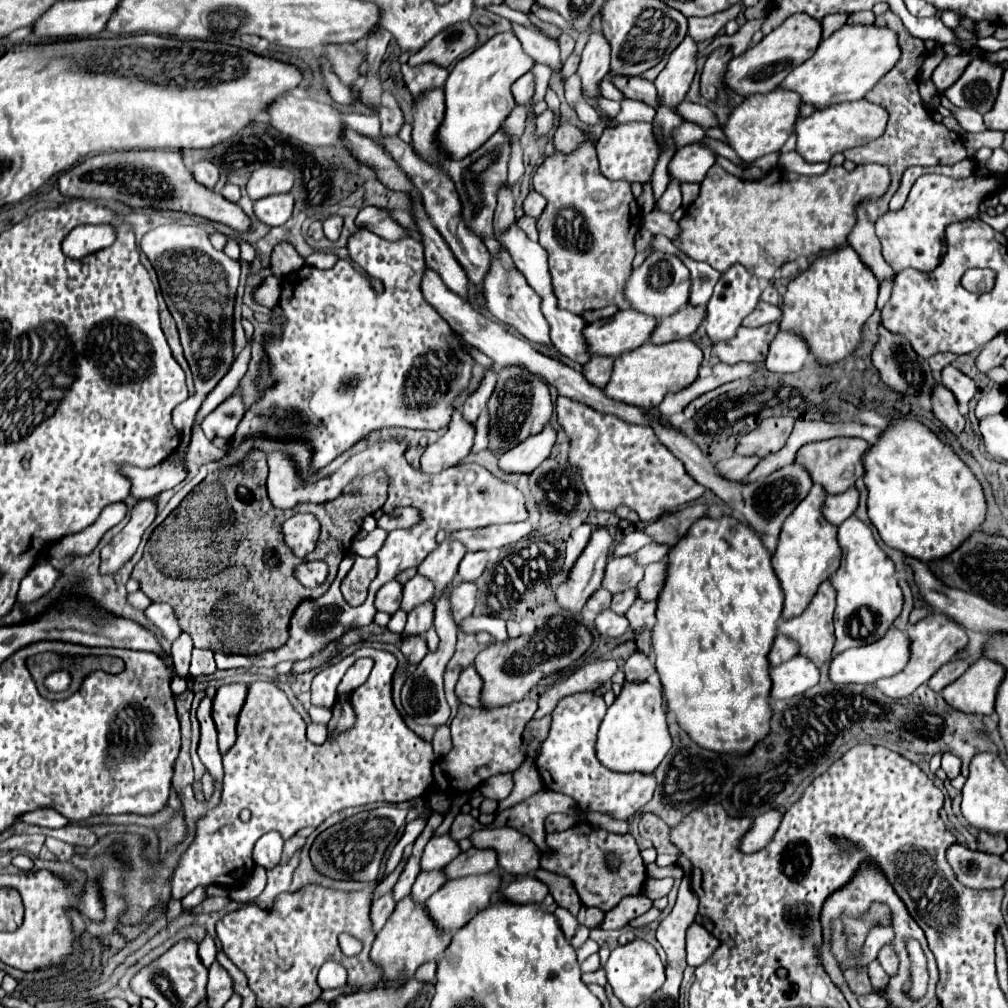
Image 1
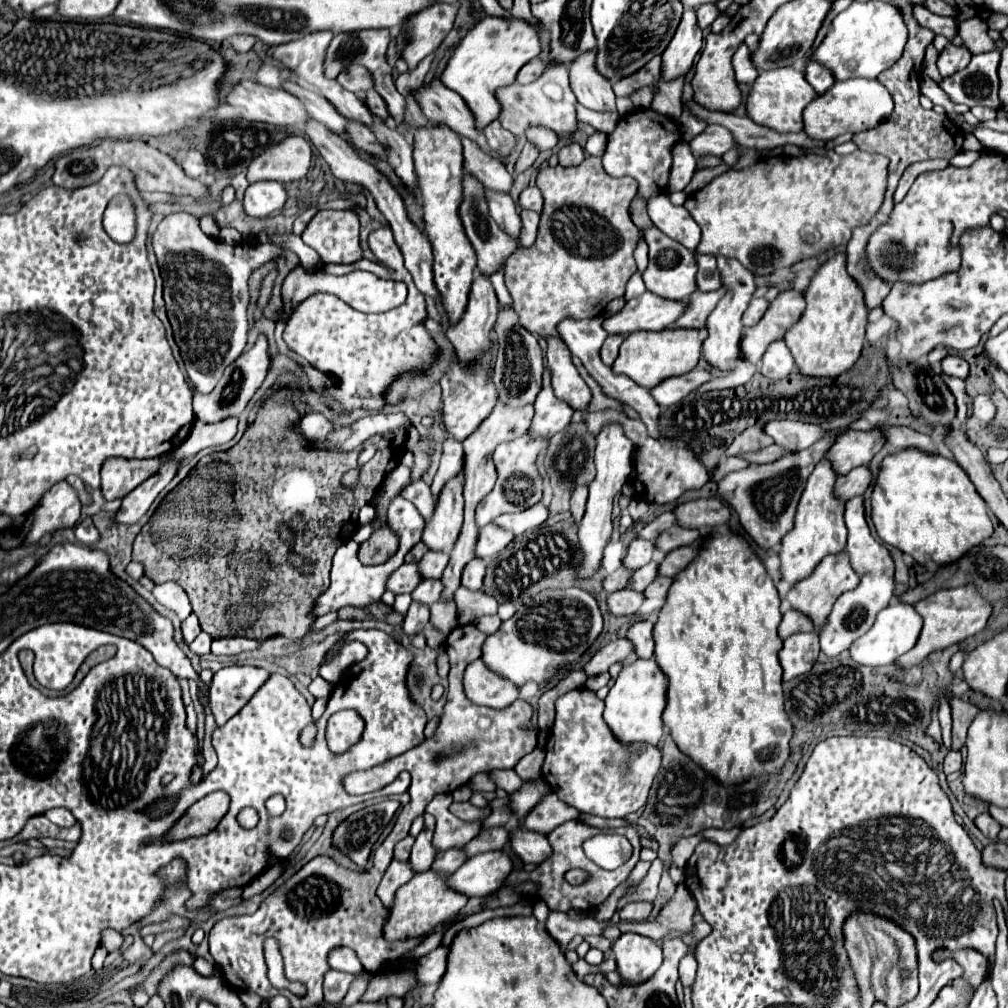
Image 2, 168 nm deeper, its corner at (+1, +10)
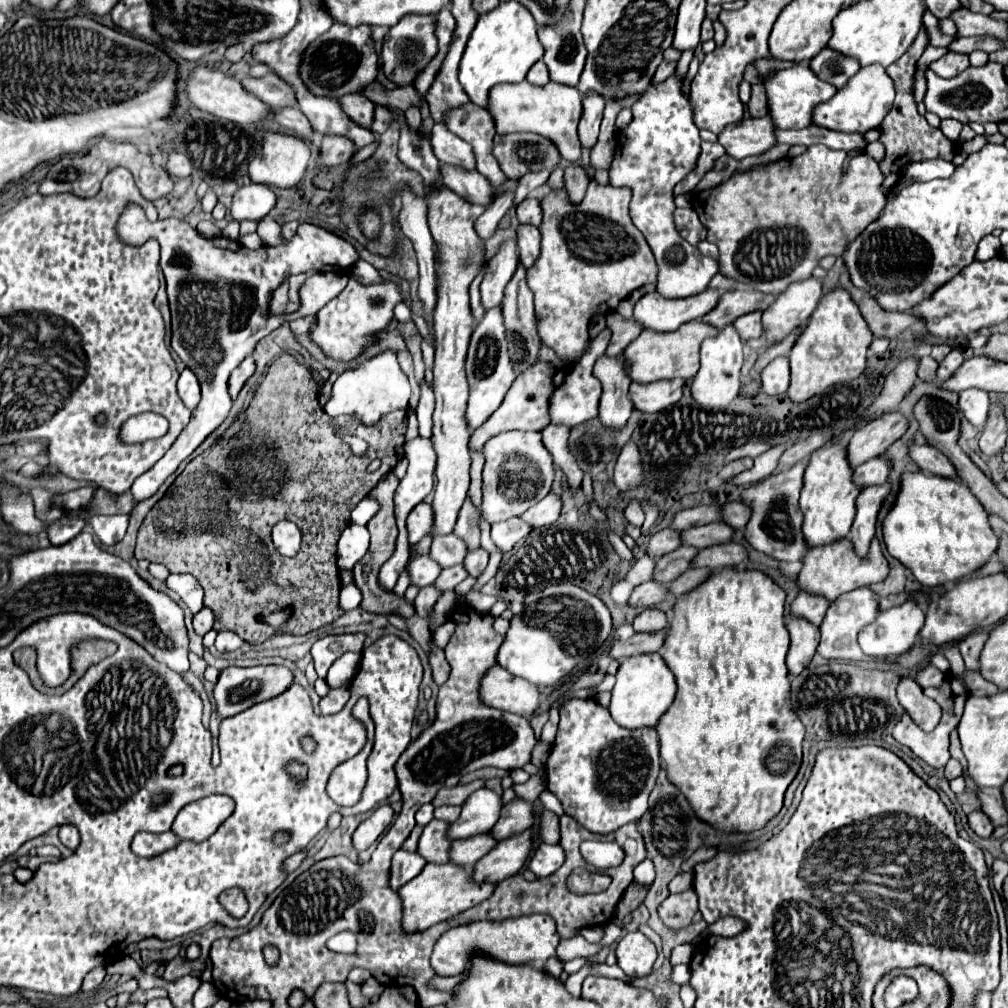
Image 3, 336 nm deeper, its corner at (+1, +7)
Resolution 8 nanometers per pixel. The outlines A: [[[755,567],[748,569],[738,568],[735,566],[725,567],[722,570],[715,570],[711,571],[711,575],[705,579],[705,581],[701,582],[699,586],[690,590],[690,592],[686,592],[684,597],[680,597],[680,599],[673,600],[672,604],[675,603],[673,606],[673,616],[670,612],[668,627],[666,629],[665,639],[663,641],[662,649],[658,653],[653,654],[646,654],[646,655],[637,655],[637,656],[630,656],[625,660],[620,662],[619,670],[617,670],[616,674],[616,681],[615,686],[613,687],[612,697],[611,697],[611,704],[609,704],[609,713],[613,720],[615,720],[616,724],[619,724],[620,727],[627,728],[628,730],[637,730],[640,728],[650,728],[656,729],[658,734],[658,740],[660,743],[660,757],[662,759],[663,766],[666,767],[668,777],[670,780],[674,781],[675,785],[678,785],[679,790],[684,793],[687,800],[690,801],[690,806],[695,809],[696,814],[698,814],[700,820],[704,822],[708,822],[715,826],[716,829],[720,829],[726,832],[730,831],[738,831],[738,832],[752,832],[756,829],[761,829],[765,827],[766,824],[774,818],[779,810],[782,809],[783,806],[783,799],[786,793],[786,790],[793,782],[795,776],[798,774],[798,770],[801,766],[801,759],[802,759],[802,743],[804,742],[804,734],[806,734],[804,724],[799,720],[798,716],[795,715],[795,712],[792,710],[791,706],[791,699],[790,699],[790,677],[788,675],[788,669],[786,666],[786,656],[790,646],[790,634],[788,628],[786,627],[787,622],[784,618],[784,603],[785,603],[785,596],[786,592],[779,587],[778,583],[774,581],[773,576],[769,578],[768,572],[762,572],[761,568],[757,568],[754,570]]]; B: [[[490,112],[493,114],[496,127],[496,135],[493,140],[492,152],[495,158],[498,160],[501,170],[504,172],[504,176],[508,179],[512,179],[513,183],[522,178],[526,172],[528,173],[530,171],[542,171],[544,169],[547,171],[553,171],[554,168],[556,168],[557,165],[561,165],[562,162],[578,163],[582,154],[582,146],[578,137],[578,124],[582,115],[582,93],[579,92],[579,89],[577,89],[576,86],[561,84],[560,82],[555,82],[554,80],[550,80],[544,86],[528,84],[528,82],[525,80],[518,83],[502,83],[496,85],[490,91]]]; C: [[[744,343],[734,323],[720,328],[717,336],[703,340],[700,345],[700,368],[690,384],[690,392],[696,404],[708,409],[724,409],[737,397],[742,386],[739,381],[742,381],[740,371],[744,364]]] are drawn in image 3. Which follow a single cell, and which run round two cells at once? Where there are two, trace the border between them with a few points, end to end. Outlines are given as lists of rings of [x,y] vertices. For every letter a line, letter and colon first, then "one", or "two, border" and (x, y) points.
A: two, border (658, 652), (674, 677), (676, 690), (672, 702), (658, 720), (656, 728)
B: two, border (496, 133), (523, 131), (538, 133), (545, 136), (554, 145), (563, 161)
C: one

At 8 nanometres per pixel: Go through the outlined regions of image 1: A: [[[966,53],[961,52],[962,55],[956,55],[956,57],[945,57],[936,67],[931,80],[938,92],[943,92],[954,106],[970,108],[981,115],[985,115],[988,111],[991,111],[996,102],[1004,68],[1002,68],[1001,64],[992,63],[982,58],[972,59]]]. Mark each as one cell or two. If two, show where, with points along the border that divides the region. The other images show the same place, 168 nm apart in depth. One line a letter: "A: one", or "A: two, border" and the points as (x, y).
A: two, border (972, 59), (959, 77), (942, 91)

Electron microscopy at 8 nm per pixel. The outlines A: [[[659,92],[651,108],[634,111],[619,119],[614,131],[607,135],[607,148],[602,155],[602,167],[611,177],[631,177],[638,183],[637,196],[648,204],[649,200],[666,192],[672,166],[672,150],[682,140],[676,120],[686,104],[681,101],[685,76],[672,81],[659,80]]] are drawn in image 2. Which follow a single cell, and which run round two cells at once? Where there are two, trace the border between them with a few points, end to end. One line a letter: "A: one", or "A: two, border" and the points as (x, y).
A: two, border (650, 108), (663, 114), (675, 120)

